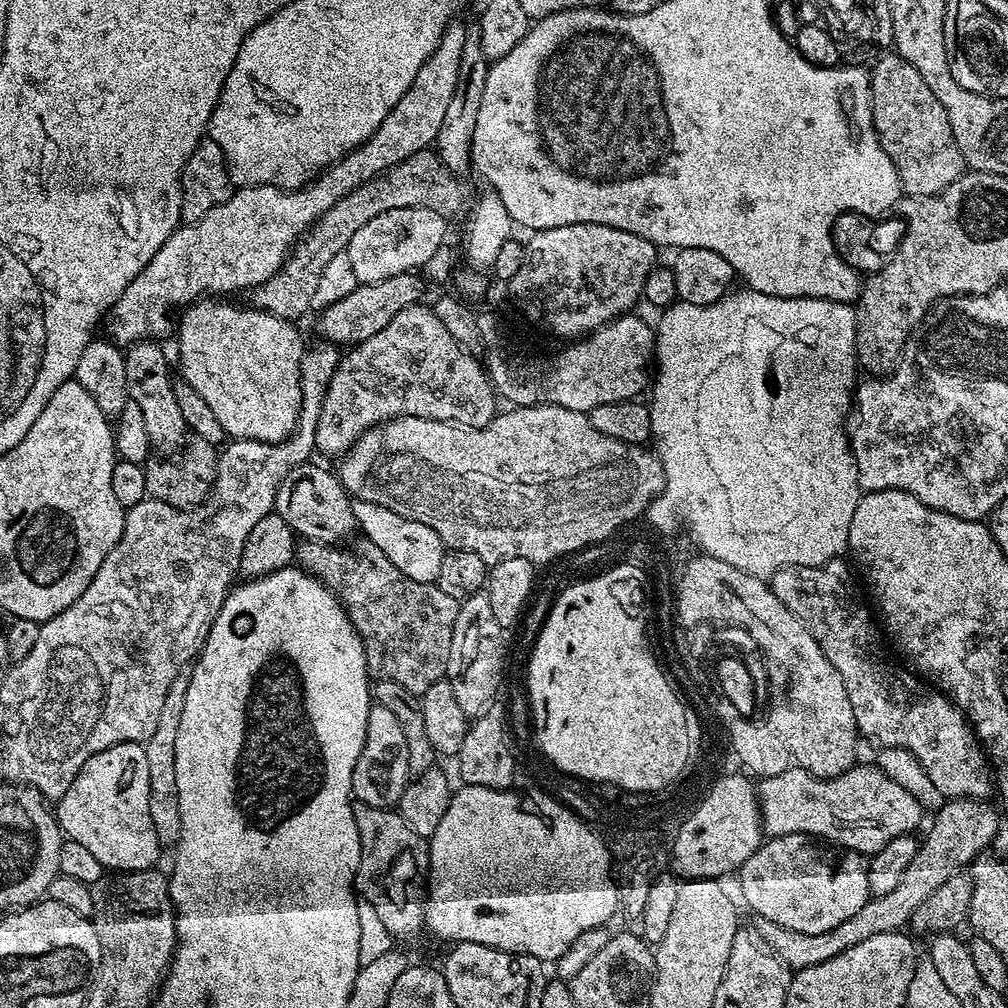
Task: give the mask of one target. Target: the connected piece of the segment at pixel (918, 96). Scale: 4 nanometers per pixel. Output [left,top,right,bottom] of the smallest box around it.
[870,54,966,198]

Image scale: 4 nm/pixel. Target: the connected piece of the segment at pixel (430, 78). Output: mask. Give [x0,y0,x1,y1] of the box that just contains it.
[106,22,466,346]

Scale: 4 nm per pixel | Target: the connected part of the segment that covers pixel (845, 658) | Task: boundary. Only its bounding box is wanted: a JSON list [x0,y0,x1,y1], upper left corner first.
[770,558,994,800]

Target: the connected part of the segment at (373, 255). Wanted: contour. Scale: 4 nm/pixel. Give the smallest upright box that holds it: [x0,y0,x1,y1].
[348,216,442,284]

